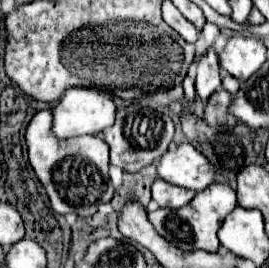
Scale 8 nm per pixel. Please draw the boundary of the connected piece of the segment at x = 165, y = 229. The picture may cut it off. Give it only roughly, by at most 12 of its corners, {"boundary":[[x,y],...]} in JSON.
{"boundary":[[210,184],[190,204],[148,212],[180,250],[216,252],[236,192]]}

